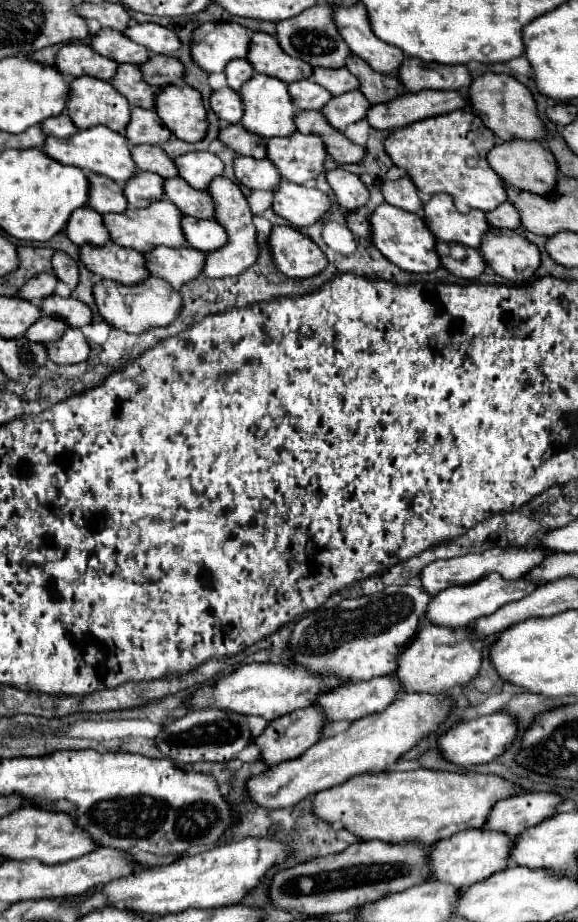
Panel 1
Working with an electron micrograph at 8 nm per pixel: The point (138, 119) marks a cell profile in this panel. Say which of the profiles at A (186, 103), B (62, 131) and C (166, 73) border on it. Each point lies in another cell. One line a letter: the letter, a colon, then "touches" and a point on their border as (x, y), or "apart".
A: touches (162, 121)
B: apart
C: apart

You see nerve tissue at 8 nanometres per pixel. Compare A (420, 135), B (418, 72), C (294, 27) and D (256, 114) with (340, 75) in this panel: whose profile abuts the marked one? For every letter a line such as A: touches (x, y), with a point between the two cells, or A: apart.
A: apart
B: apart
C: touches (329, 67)
D: apart

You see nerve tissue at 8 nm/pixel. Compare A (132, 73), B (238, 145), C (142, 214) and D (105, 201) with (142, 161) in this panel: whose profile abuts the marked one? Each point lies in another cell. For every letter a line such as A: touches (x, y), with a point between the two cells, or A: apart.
A: apart
B: apart
C: apart
D: apart

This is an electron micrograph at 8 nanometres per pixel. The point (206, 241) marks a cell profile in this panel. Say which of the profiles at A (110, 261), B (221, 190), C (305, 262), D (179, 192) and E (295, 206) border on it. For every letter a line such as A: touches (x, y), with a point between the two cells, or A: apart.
A: apart
B: touches (226, 233)
C: apart
D: touches (197, 217)
E: apart

